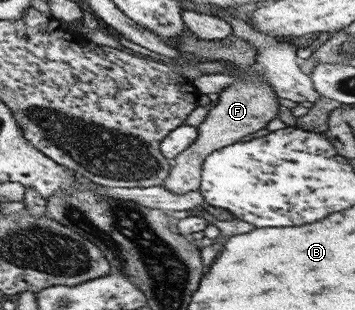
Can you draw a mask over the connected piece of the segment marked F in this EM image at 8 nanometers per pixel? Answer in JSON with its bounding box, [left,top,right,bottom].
[160,65,280,194]

